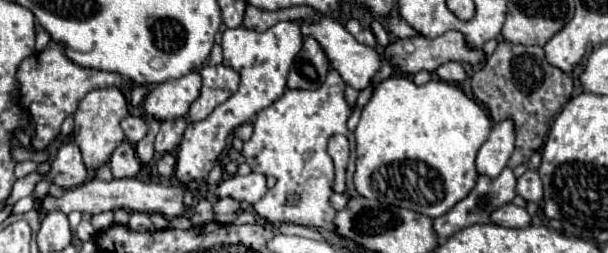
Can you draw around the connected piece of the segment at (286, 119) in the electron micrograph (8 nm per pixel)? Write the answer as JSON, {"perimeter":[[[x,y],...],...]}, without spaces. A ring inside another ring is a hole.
{"perimeter":[[[331,70],[321,88],[285,90],[285,94],[277,102],[273,102],[269,108],[261,110],[255,116],[253,136],[243,144],[243,156],[253,172],[277,178],[275,188],[271,188],[255,204],[255,212],[271,224],[291,222],[301,226],[335,230],[337,210],[329,202],[329,196],[333,194],[335,168],[331,156],[327,154],[327,142],[335,134],[343,134],[349,138],[351,158],[347,166],[347,191],[355,191],[352,184],[355,172],[355,136],[347,130],[347,118],[351,114],[351,108],[343,98],[343,90],[345,82],[335,70]],[[291,196],[297,196],[295,204],[291,204]]]}

